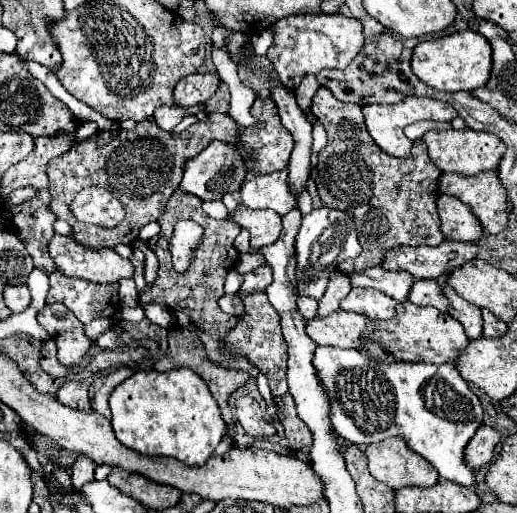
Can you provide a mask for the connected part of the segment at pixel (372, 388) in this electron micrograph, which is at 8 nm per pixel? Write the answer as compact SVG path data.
M318 347L314 351L314 363L316 371L320 371L324 391L328 391L328 399L332 399L332 427L340 437L354 445L372 445L386 437L402 437L414 453L422 455L436 467L442 479L464 487L476 485L474 471L464 463L464 447L482 425L484 411L480 399L472 393L472 389L452 363L380 363L356 349L340 347Z

